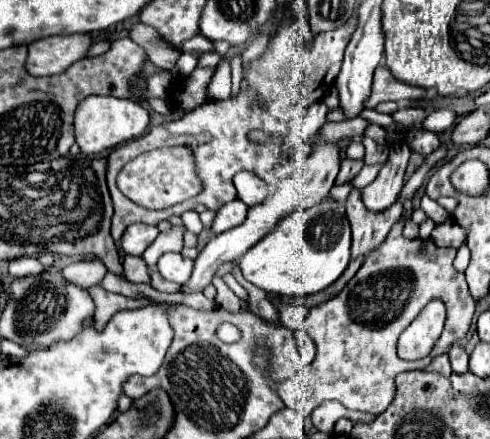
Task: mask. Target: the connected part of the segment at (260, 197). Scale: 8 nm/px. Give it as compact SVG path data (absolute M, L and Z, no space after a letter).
M238 172L234 176L234 186L238 190L238 198L246 206L258 206L258 202L264 202L266 200L268 186L266 186L264 180L260 180L252 172Z

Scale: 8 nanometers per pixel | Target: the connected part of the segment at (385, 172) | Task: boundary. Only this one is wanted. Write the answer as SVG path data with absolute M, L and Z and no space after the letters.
M392 142L386 166L378 172L376 180L362 190L362 200L368 210L380 212L394 204L404 186L404 172L410 160L410 148L406 142Z

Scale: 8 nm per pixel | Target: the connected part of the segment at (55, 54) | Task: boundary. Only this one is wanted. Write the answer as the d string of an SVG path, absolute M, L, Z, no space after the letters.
M88 34L40 38L28 46L26 70L32 76L62 74L70 64L86 56L90 44Z

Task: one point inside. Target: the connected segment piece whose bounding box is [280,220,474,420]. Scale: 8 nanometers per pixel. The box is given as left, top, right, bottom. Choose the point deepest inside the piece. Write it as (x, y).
(356, 333)

